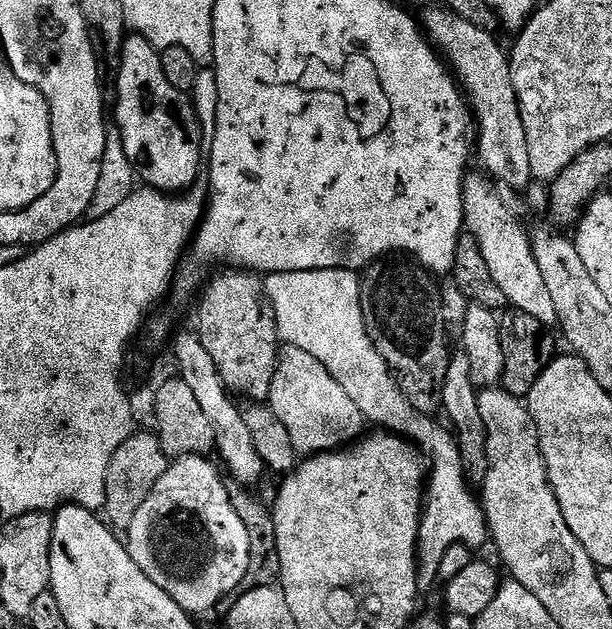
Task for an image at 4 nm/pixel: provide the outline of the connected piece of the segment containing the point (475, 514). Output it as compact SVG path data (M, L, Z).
M326 268L325 270L309 270L308 272L273 272L263 280L263 291L267 301L271 303L271 313L275 315L275 328L279 332L280 341L288 348L305 350L310 354L337 382L341 382L341 390L353 398L353 406L363 415L364 421L376 429L402 436L416 445L429 465L429 479L425 484L425 503L423 520L419 523L419 547L417 549L417 567L419 570L419 591L427 594L439 576L441 558L455 544L463 544L472 550L478 550L489 540L487 516L478 495L475 496L472 485L463 469L461 450L457 446L454 435L442 423L435 421L434 415L417 411L405 398L405 394L397 386L395 377L391 375L389 366L377 354L373 342L367 333L367 327L361 314L359 301L359 276L349 268Z

